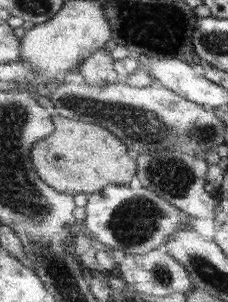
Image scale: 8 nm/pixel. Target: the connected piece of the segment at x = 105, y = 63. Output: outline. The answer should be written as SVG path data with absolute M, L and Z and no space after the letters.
M104 49L93 53L83 64L80 64L77 73L82 74L81 81L89 85L108 86L122 81L119 73L114 71L114 59L110 52Z

